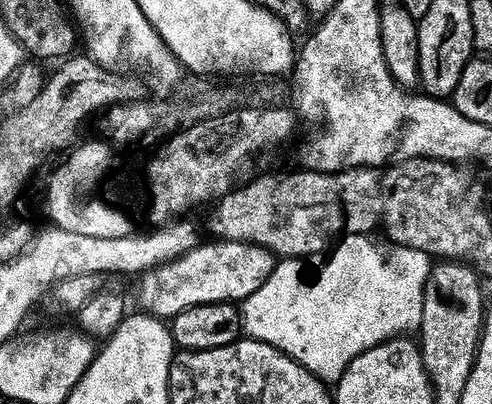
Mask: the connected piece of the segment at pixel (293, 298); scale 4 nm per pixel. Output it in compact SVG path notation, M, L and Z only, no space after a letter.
M349 235L335 244L334 250L327 256L328 260L324 263L324 268L317 273L313 279L307 279L304 276L304 263L298 259L284 259L277 262L276 268L272 276L266 281L266 285L262 285L262 289L258 289L258 293L254 293L249 299L245 299L242 303L242 331L249 339L259 339L261 343L269 343L272 347L277 347L279 351L284 352L290 358L295 359L297 363L306 371L312 372L315 378L319 379L325 385L335 385L344 378L346 369L358 357L362 357L362 353L366 353L370 349L374 349L378 345L403 336L405 333L412 331L421 326L424 322L424 290L430 285L432 277L433 260L428 260L429 252L424 249L417 249L407 245L391 245L392 247L383 247L380 243L375 243L375 238L367 235Z

